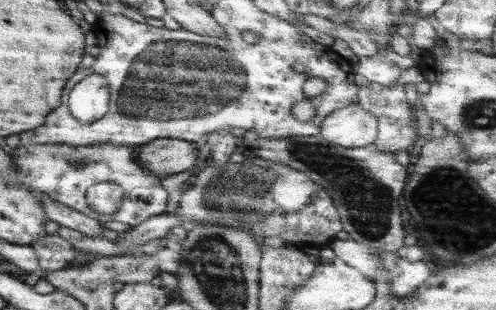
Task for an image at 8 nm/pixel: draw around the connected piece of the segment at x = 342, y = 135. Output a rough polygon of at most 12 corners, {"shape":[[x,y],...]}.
{"shape":[[355,102],[327,114],[317,135],[343,148],[374,142],[377,117]]}

